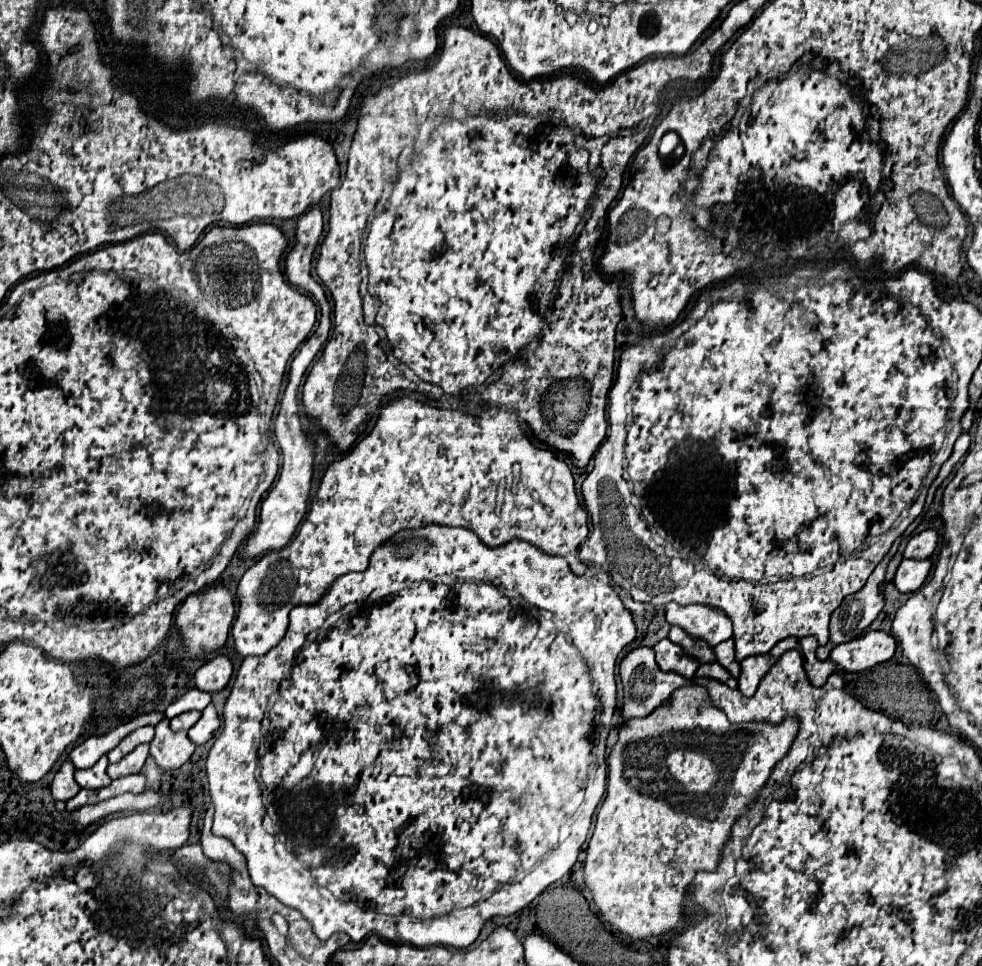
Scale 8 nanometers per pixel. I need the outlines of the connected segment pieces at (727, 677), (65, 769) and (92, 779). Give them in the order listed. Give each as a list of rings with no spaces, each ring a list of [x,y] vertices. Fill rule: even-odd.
[[[708,662],[708,664],[702,664],[698,670],[696,670],[696,676],[708,676],[708,678],[716,678],[724,684],[728,684],[730,688],[738,688],[738,680],[732,678],[732,674],[728,674],[728,670],[724,670],[724,666],[720,666],[718,662]]]
[[[66,760],[62,764],[62,768],[56,772],[56,776],[52,780],[52,786],[50,786],[54,800],[66,802],[66,800],[70,800],[80,790],[80,786],[74,782],[74,770],[76,768],[72,766],[72,762]]]
[[[102,756],[92,768],[84,768],[84,770],[76,770],[76,782],[82,788],[104,788],[108,786],[112,780],[106,774],[108,768],[108,758]]]

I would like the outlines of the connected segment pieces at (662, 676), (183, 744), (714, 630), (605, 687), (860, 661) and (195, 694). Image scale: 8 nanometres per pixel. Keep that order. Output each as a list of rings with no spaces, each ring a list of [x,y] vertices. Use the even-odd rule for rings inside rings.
[[[640,646],[628,652],[622,662],[620,662],[620,680],[624,686],[624,706],[622,706],[622,716],[634,718],[634,716],[646,716],[650,714],[656,706],[660,706],[676,688],[682,684],[688,684],[690,680],[676,674],[676,672],[664,672],[660,666],[656,666],[654,660],[654,650],[650,646]]]
[[[168,720],[156,724],[156,736],[152,740],[152,758],[164,770],[180,768],[194,754],[194,742],[190,742],[186,732],[172,732]]]
[[[676,602],[666,604],[664,610],[670,624],[684,628],[690,636],[704,638],[710,646],[716,646],[732,636],[732,620],[722,610],[704,604],[680,606]]]
[[[430,524],[430,526],[424,526],[424,528],[420,528],[420,530],[404,530],[404,532],[400,532],[400,534],[396,534],[396,536],[394,536],[394,538],[390,538],[390,540],[388,540],[388,542],[384,542],[384,544],[382,544],[382,546],[380,546],[380,548],[378,548],[378,550],[376,550],[376,552],[374,552],[374,554],[372,554],[372,558],[370,558],[370,566],[368,566],[368,568],[366,568],[366,570],[364,570],[364,572],[350,572],[350,574],[344,574],[344,576],[340,576],[340,578],[338,578],[338,580],[336,580],[336,582],[334,582],[334,584],[332,584],[332,588],[330,588],[330,590],[328,590],[328,592],[326,592],[326,596],[324,596],[324,598],[322,598],[322,600],[320,600],[320,602],[318,602],[318,604],[314,604],[314,606],[296,606],[296,610],[292,610],[292,612],[290,612],[290,624],[288,624],[288,630],[286,630],[286,636],[284,636],[284,638],[282,638],[282,640],[280,640],[280,642],[278,642],[278,646],[276,646],[276,648],[272,648],[272,650],[270,650],[270,652],[268,652],[268,654],[264,654],[264,656],[246,656],[246,658],[244,658],[244,660],[242,660],[242,664],[240,664],[240,670],[238,670],[238,674],[236,674],[236,680],[234,680],[234,686],[232,686],[232,692],[230,692],[230,696],[228,696],[228,700],[226,700],[226,704],[224,704],[224,716],[222,716],[222,718],[224,718],[224,728],[222,728],[222,732],[220,732],[220,736],[218,736],[218,738],[216,738],[216,740],[214,740],[214,746],[212,746],[212,748],[210,748],[210,752],[208,752],[208,760],[206,760],[206,770],[208,770],[208,782],[210,782],[210,796],[211,796],[211,799],[212,799],[212,803],[213,803],[213,806],[214,806],[214,817],[213,817],[213,824],[212,824],[212,832],[213,832],[213,834],[216,834],[216,836],[224,836],[224,838],[228,838],[228,840],[232,840],[232,844],[234,844],[234,846],[236,846],[236,848],[238,848],[238,850],[240,850],[240,852],[242,852],[242,854],[244,854],[244,856],[246,856],[246,860],[248,860],[248,872],[250,872],[250,878],[252,878],[252,882],[254,882],[254,884],[256,884],[256,886],[260,886],[260,888],[264,888],[264,890],[266,890],[266,892],[268,892],[268,894],[272,894],[272,896],[274,896],[274,898],[278,898],[278,900],[280,900],[280,902],[282,902],[282,904],[286,904],[286,906],[290,906],[290,908],[294,908],[294,910],[298,910],[298,912],[300,912],[300,914],[302,914],[302,916],[304,916],[304,918],[306,918],[306,920],[308,920],[308,922],[312,922],[312,930],[314,930],[314,934],[316,934],[316,936],[318,936],[318,938],[320,938],[320,940],[328,940],[328,938],[330,938],[330,936],[332,936],[332,934],[336,934],[336,932],[346,932],[346,934],[348,934],[348,936],[350,936],[350,938],[352,938],[352,940],[354,940],[354,942],[360,942],[360,940],[364,940],[364,938],[366,938],[366,936],[370,936],[370,934],[376,934],[376,936],[378,936],[378,938],[382,938],[382,940],[386,940],[386,942],[394,942],[394,944],[406,944],[406,942],[408,942],[408,944],[412,944],[412,946],[434,946],[434,944],[440,944],[440,946],[448,946],[448,948],[466,948],[466,946],[470,946],[470,944],[472,944],[472,942],[474,942],[474,940],[476,940],[476,938],[478,938],[478,934],[480,934],[480,930],[482,930],[482,926],[484,926],[484,922],[486,922],[486,920],[488,920],[488,918],[492,918],[492,916],[510,916],[510,914],[514,914],[514,912],[518,912],[518,910],[522,910],[522,908],[525,908],[525,907],[527,907],[527,906],[528,906],[528,905],[529,905],[529,904],[530,904],[530,903],[531,903],[531,902],[532,902],[532,901],[533,901],[533,900],[534,900],[534,899],[535,899],[535,898],[536,898],[536,897],[537,897],[537,896],[538,896],[538,895],[540,895],[540,894],[541,894],[541,893],[542,893],[542,892],[543,892],[543,891],[544,891],[544,890],[545,890],[545,889],[546,889],[546,888],[548,888],[548,886],[550,886],[550,885],[551,885],[551,884],[552,884],[552,882],[556,882],[556,880],[560,880],[560,878],[562,878],[562,876],[564,876],[564,874],[566,874],[566,872],[570,872],[570,868],[572,868],[572,866],[574,866],[574,862],[576,862],[576,858],[578,858],[578,852],[580,852],[580,846],[582,846],[582,844],[584,844],[584,840],[586,840],[586,836],[588,836],[588,830],[590,830],[590,822],[592,822],[592,814],[594,814],[594,810],[596,810],[596,806],[598,806],[598,802],[600,802],[600,798],[602,798],[602,794],[604,794],[604,790],[606,790],[606,764],[607,764],[607,759],[606,759],[606,738],[608,738],[608,730],[604,730],[604,728],[602,728],[602,726],[600,726],[600,714],[596,714],[596,710],[600,710],[600,702],[596,702],[596,699],[599,699],[599,698],[598,698],[598,696],[597,696],[597,693],[596,693],[596,691],[595,691],[595,690],[594,690],[594,686],[596,686],[596,688],[598,688],[598,694],[600,694],[600,696],[602,696],[602,694],[616,694],[616,682],[614,682],[614,666],[616,666],[616,658],[618,658],[618,654],[620,654],[620,650],[622,650],[622,648],[624,648],[624,646],[626,646],[626,644],[630,644],[630,642],[632,642],[632,640],[634,640],[634,638],[636,638],[636,626],[634,626],[634,622],[632,622],[632,614],[630,614],[630,612],[628,612],[628,610],[626,610],[626,608],[624,608],[624,604],[622,604],[622,600],[620,600],[620,590],[624,590],[624,588],[620,588],[620,586],[618,586],[618,584],[614,584],[614,582],[612,582],[612,580],[610,580],[610,574],[609,574],[609,578],[608,578],[608,572],[604,572],[604,570],[602,570],[602,568],[598,568],[598,565],[588,565],[588,564],[586,564],[586,565],[587,565],[587,566],[588,566],[588,567],[591,567],[591,566],[592,566],[592,568],[588,568],[588,570],[586,570],[586,574],[584,574],[584,576],[576,576],[576,574],[574,574],[574,572],[572,572],[572,570],[570,570],[570,568],[568,568],[568,564],[566,564],[566,560],[564,560],[564,558],[560,558],[560,556],[548,556],[548,554],[542,554],[542,552],[540,552],[540,550],[536,550],[536,548],[534,548],[534,546],[530,546],[530,544],[528,544],[528,542],[524,542],[524,540],[510,540],[510,542],[508,542],[508,544],[504,544],[504,546],[498,546],[498,548],[488,548],[488,546],[484,546],[484,544],[482,544],[482,542],[480,542],[480,540],[478,540],[478,536],[476,536],[476,534],[474,534],[474,532],[468,532],[468,530],[466,530],[466,528],[448,528],[448,526],[436,526],[436,524]],[[513,598],[519,598],[519,608],[521,608],[521,610],[512,610],[512,600],[510,600],[510,599],[513,599]],[[554,616],[558,616],[558,618],[560,618],[560,620],[559,620],[559,619],[558,619],[558,624],[559,624],[559,623],[560,623],[560,624],[563,624],[563,625],[561,625],[561,627],[563,627],[563,629],[566,629],[566,628],[568,628],[568,630],[566,630],[566,631],[565,631],[565,632],[556,632],[556,626],[554,626],[554,622],[552,622],[552,620],[550,620],[550,618],[554,618]],[[308,634],[310,634],[310,644],[308,644],[308,646],[302,646],[302,644],[304,644],[304,640],[306,640],[306,636],[308,636]],[[264,712],[266,712],[266,713],[268,713],[268,717],[269,717],[269,720],[270,720],[270,725],[269,725],[269,733],[268,733],[268,734],[267,734],[267,735],[265,735],[265,736],[264,736],[264,738],[263,738],[263,739],[262,739],[262,737],[261,737],[261,742],[260,742],[260,730],[262,730],[262,718],[264,718]],[[258,755],[259,755],[259,764],[260,764],[260,765],[261,765],[261,778],[262,778],[262,782],[261,782],[261,783],[259,783],[259,784],[258,784],[258,782],[256,782],[256,778],[254,778],[254,772],[256,772],[256,769],[257,769],[257,768],[256,768],[256,766],[257,766],[257,767],[258,767],[258,765],[259,765],[259,764],[258,764]],[[336,778],[344,778],[344,785],[343,785],[343,786],[342,786],[342,788],[341,788],[341,789],[342,789],[342,791],[343,791],[343,793],[344,793],[344,794],[343,794],[343,796],[341,796],[341,798],[340,798],[340,796],[334,796],[334,794],[332,794],[332,792],[334,792],[334,788],[336,788],[336,782],[334,782],[334,780],[336,780]],[[260,784],[263,784],[263,787],[264,787],[264,788],[265,788],[265,789],[266,789],[266,796],[263,796],[263,803],[264,803],[264,804],[262,804],[262,790],[260,790],[260,787],[262,787],[262,786],[261,786],[261,785],[260,785]],[[266,804],[276,804],[276,808],[282,808],[282,844],[284,844],[284,846],[286,846],[286,852],[288,852],[288,856],[278,856],[278,854],[276,854],[276,850],[274,850],[274,844],[276,844],[276,840],[274,840],[274,836],[270,836],[270,834],[268,834],[268,832],[266,832],[266,830],[264,830],[264,826],[262,826],[262,818],[264,818],[264,814],[266,814],[266,810],[264,810],[264,806],[265,806],[265,805],[266,805]],[[566,814],[574,814],[574,816],[572,816],[572,818],[570,818],[570,820],[568,820],[568,824],[566,824],[566,826],[562,826],[562,824],[564,824],[564,822],[566,822]],[[420,842],[424,842],[424,846],[432,846],[432,850],[440,850],[440,852],[438,852],[438,856],[436,856],[436,854],[434,854],[434,856],[430,856],[430,852],[420,852]]]
[[[868,632],[862,638],[840,644],[830,652],[830,660],[836,662],[836,670],[864,672],[876,664],[882,664],[894,656],[896,640],[886,632]]]
[[[190,688],[186,690],[176,702],[172,702],[168,708],[166,708],[166,718],[174,718],[182,712],[188,712],[188,710],[204,710],[206,706],[210,704],[210,694],[208,692],[202,692],[198,688]]]

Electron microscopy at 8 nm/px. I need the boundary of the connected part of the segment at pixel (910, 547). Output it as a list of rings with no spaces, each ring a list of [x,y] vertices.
[[[924,530],[920,534],[914,534],[908,544],[906,544],[906,550],[904,550],[904,558],[912,558],[912,560],[924,560],[924,558],[930,558],[932,552],[936,550],[936,540],[938,540],[938,534],[934,530]]]

